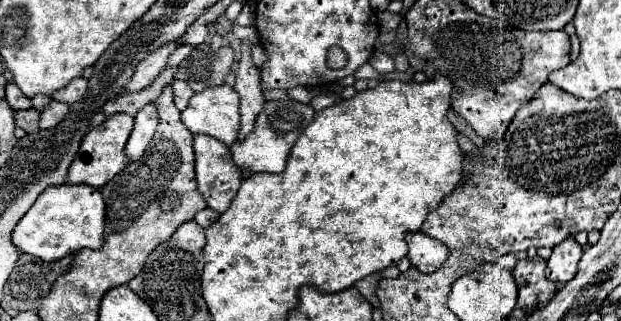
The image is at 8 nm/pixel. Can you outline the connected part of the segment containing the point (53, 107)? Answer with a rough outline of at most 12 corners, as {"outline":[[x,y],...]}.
{"outline":[[51,101],[39,127],[51,129],[65,119],[69,105]]}

